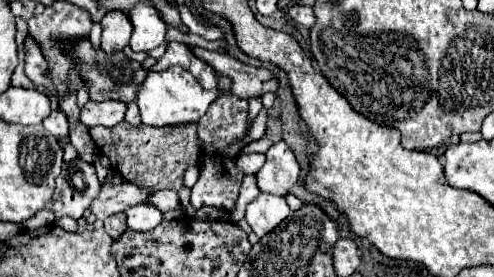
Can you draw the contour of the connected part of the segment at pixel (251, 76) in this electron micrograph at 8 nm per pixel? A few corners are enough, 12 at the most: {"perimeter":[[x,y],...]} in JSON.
{"perimeter":[[193,47],[217,73],[231,77],[239,99],[277,91],[267,69],[249,67],[227,53]]}

